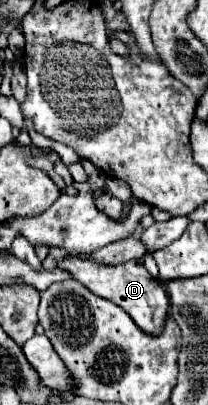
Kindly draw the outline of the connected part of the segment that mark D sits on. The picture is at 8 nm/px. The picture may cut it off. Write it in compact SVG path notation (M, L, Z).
M66 256L60 264L60 268L68 270L72 278L82 282L90 292L94 292L100 298L106 298L114 304L118 304L124 312L130 314L130 318L136 322L136 326L152 336L158 336L164 330L164 322L168 318L170 310L170 298L166 290L160 286L158 280L154 280L144 266L136 266L136 262L126 262L120 266L102 266L88 258L72 258Z

